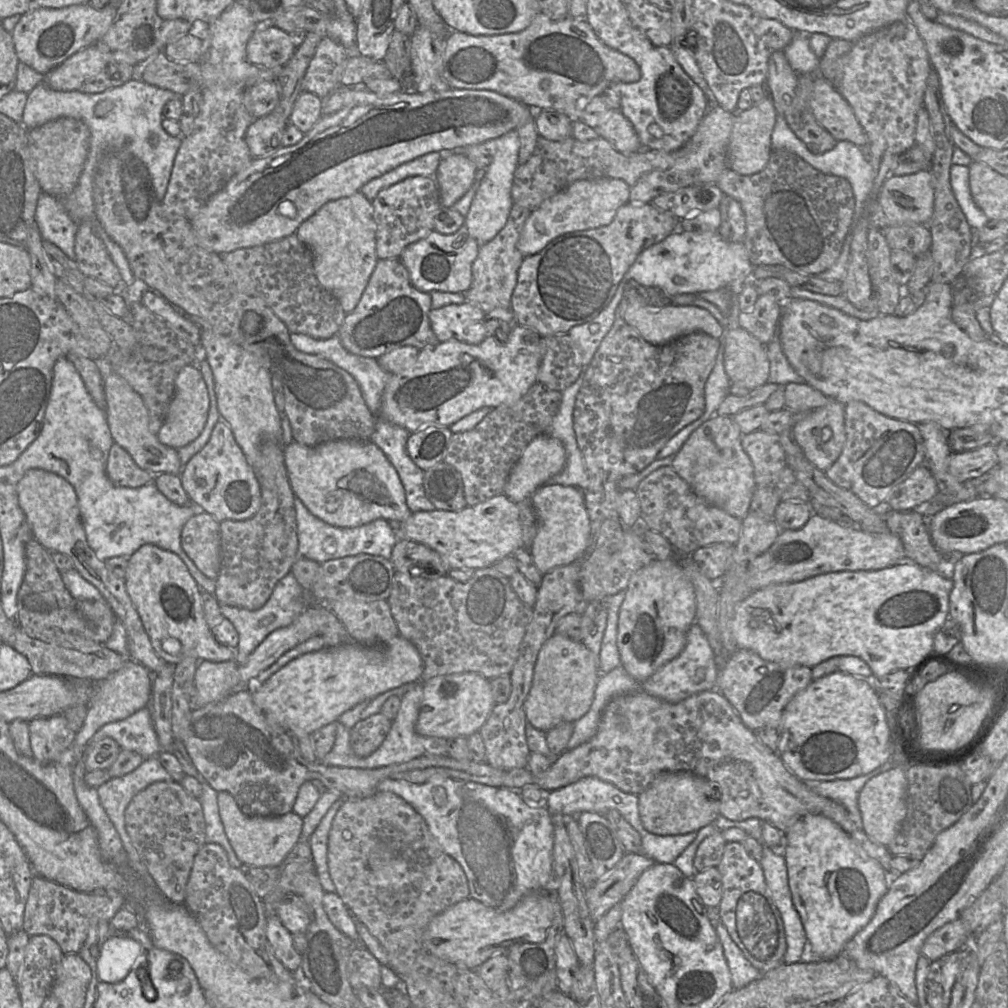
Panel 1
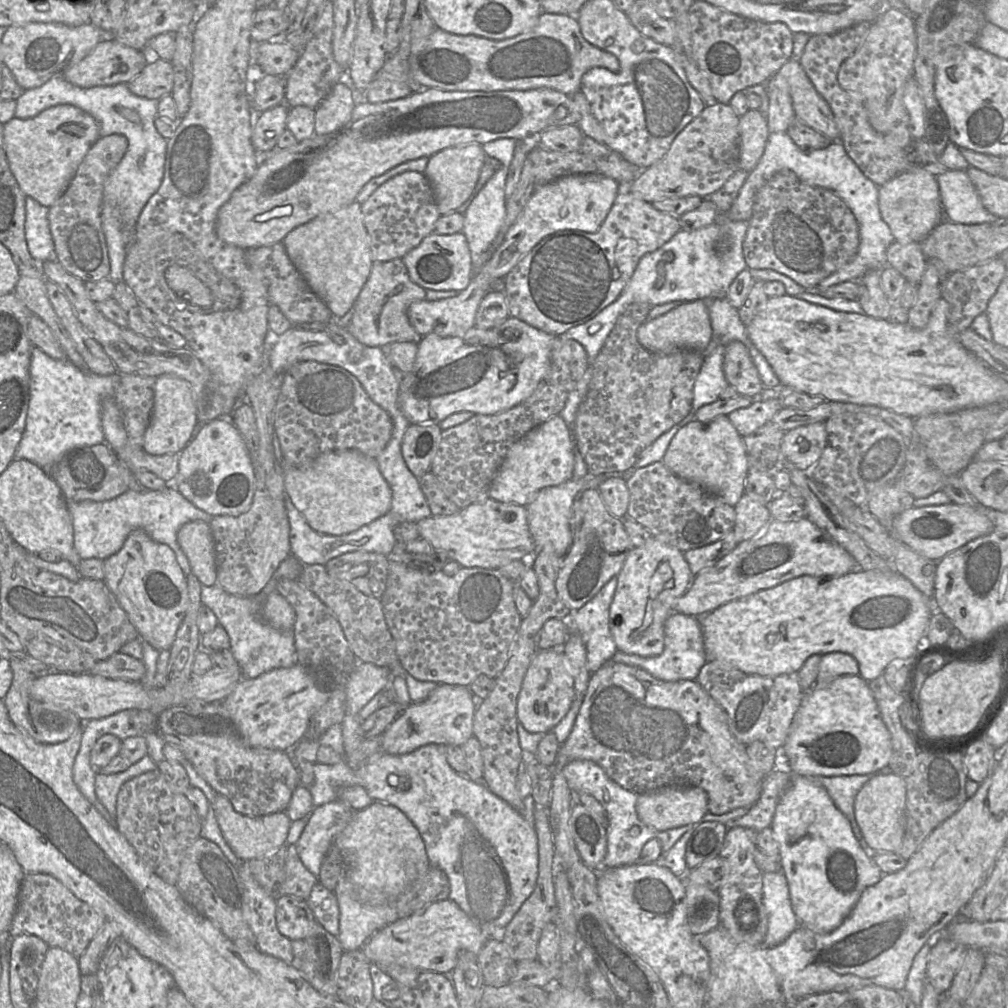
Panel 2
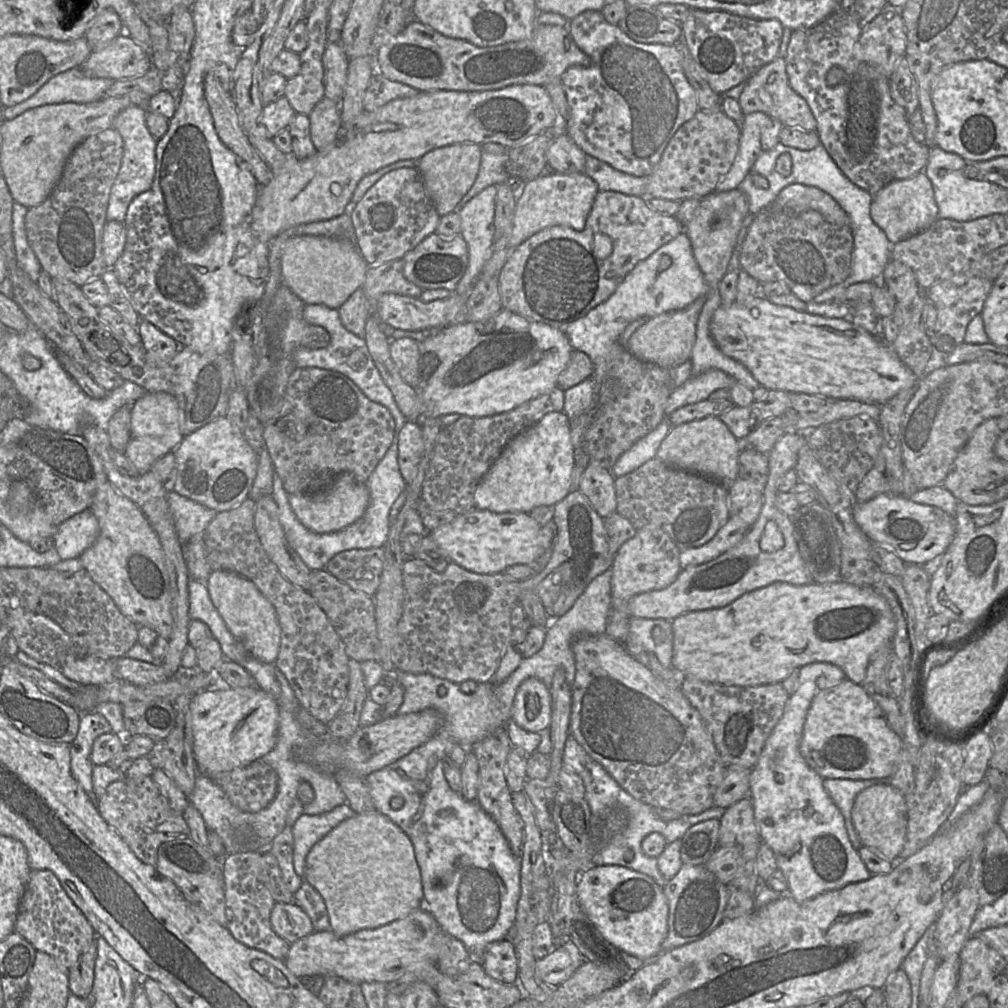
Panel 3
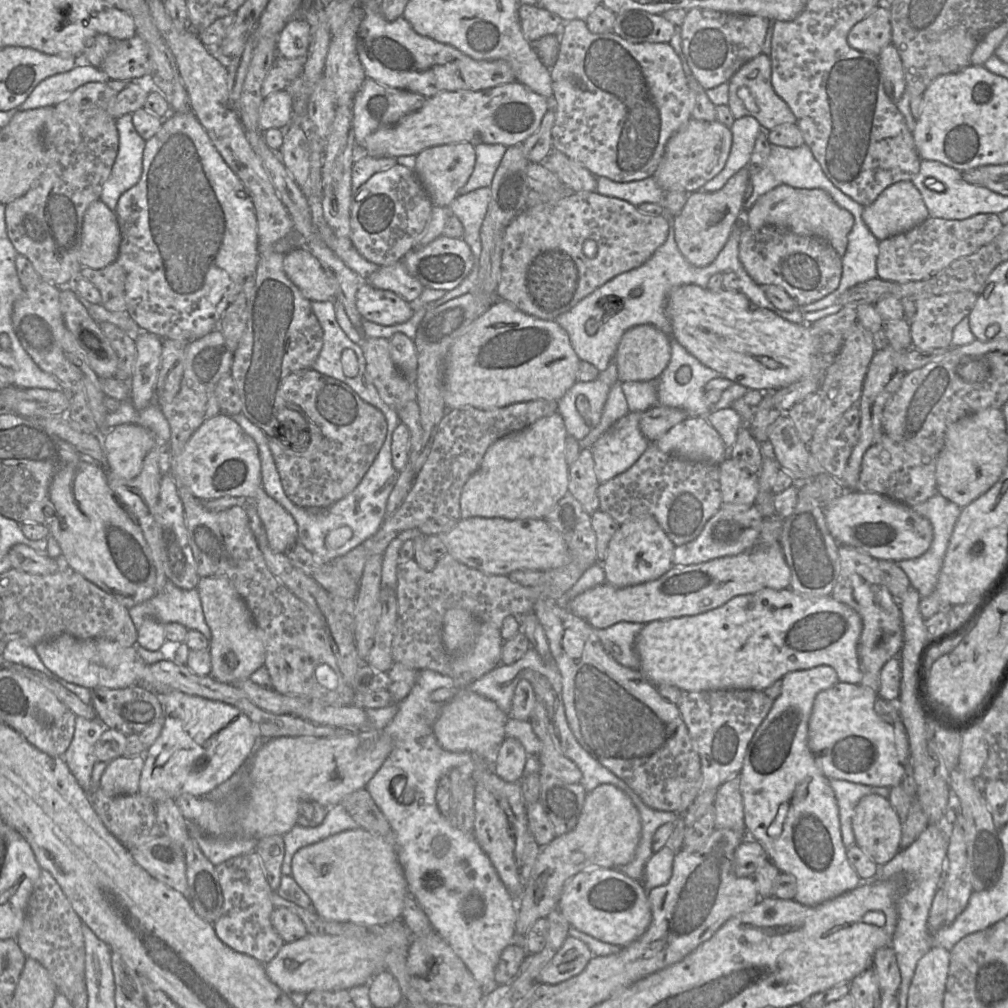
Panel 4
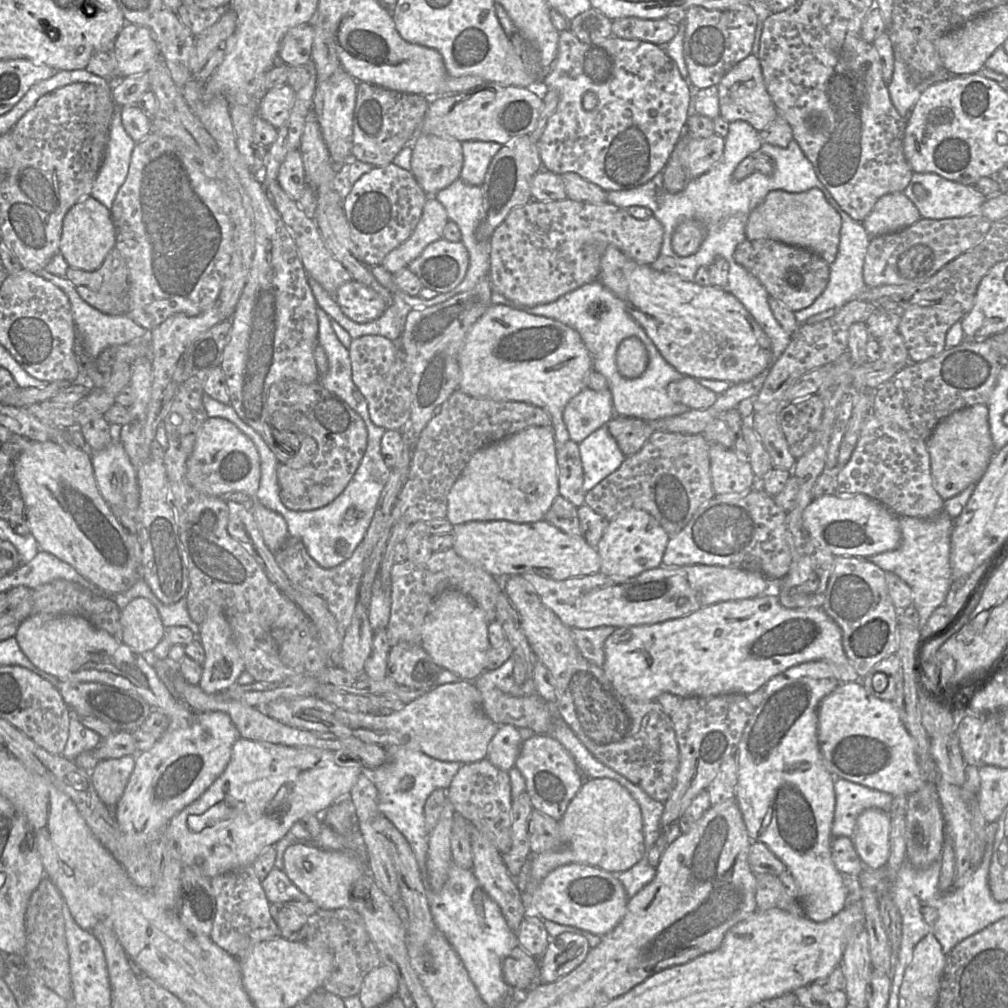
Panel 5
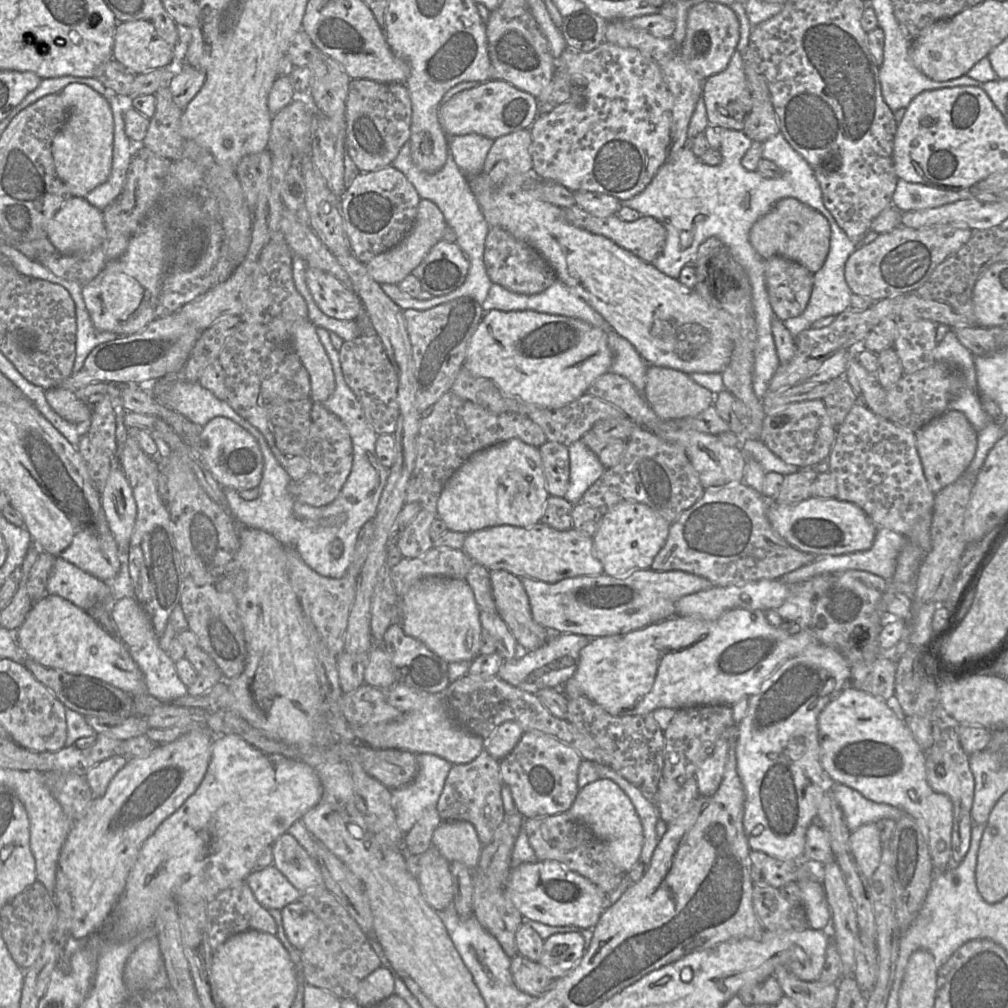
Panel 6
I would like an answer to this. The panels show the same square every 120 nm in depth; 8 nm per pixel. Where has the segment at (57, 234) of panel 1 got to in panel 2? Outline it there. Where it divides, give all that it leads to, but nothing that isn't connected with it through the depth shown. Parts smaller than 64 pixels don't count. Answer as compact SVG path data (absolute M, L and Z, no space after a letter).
M27 196L25 208L25 237L32 258L40 266L44 261L56 261L57 256L48 221L49 207Z

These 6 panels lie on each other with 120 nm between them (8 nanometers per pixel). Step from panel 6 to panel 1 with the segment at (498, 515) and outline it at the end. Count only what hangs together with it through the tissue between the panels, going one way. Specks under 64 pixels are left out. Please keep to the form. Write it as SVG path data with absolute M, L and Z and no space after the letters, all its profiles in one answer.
M545 432L535 437L512 468L503 494L516 503L528 500L566 464L562 442Z

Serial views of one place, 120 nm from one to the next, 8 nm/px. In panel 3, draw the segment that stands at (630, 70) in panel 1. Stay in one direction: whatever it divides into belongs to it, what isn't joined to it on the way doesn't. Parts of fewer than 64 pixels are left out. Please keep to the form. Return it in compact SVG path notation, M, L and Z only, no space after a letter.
M411 19L404 30L393 37L381 37L376 34L373 37L373 47L374 47L374 59L375 59L375 67L376 72L381 73L384 77L391 81L399 82L402 84L406 84L417 89L419 92L431 92L436 90L451 90L451 91L488 91L488 90L499 90L501 88L511 86L511 85L522 85L522 84L530 84L530 85L548 85L552 82L560 81L563 73L571 66L588 66L590 65L590 58L583 51L581 51L575 42L573 41L568 26L556 26L556 25L541 25L537 26L534 34L531 38L505 43L499 46L494 47L477 47L470 42L461 39L448 38L433 30L429 26L418 22L417 20Z

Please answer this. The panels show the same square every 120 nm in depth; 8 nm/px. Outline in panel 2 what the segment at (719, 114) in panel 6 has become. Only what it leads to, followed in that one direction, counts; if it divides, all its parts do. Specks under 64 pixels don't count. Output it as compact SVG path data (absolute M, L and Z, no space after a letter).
M790 58L778 73L786 78L795 117L832 141L839 141L839 130L827 101L818 93L801 64Z

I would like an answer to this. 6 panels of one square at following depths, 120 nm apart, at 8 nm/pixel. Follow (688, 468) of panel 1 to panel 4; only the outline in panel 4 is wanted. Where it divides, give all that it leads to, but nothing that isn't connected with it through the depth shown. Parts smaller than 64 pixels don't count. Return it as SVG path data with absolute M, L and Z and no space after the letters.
M706 416L688 417L674 425L656 440L664 453L692 461L720 464L727 457L727 448Z

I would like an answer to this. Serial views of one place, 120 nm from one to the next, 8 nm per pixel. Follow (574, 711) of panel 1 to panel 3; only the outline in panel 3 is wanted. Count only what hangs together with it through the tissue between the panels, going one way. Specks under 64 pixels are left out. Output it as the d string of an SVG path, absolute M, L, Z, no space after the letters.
M536 678L525 680L516 692L511 720L528 732L541 733L550 728L551 717L550 689Z

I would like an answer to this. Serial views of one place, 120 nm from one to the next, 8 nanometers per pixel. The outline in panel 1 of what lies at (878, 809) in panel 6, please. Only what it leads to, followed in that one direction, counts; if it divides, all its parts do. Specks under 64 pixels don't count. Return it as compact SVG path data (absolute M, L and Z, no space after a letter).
M891 754L886 763L865 775L851 779L805 782L819 795L831 799L845 807L850 819L854 822L857 828L863 829L861 813L858 808L858 796L861 789L872 777L896 767L897 766L894 764Z

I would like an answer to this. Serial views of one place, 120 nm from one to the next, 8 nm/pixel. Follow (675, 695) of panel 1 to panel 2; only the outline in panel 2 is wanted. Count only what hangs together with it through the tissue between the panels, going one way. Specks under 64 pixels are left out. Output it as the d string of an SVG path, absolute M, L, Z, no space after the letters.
M672 613L664 624L665 639L662 654L656 657L634 655L635 661L630 661L627 665L643 669L664 681L696 680L701 668L708 662L700 618Z

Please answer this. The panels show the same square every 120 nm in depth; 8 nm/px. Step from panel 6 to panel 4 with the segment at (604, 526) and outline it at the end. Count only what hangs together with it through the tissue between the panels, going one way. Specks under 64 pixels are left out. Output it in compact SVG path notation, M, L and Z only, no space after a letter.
M643 516L620 524L608 544L606 559L602 562L605 583L624 588L658 579L673 567L675 547L652 516Z

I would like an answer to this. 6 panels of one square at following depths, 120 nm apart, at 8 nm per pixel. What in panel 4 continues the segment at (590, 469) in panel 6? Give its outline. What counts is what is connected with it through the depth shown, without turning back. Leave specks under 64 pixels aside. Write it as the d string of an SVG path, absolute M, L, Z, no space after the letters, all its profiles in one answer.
M628 412L615 421L591 446L594 470L600 484L628 470L650 441L639 428L641 412Z

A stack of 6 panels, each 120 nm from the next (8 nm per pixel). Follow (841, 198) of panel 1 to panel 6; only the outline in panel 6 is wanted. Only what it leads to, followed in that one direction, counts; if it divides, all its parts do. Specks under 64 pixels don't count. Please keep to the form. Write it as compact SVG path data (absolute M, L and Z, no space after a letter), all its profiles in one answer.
M784 257L766 260L766 287L774 318L786 321L802 314L811 296L813 274L798 262Z

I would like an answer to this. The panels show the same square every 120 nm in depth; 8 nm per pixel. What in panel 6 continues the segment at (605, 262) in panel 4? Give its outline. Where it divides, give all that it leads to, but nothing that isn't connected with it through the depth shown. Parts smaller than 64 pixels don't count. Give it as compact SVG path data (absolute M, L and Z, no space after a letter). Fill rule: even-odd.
M577 205L563 209L563 214L565 220L571 225L601 235L647 263L653 263L661 253L667 237L665 226L652 216L641 215L637 220L627 222L619 218L617 214L604 218L596 217ZM498 227L489 228L484 245L484 264L492 283L518 294L540 293L557 281L552 268L534 248Z

